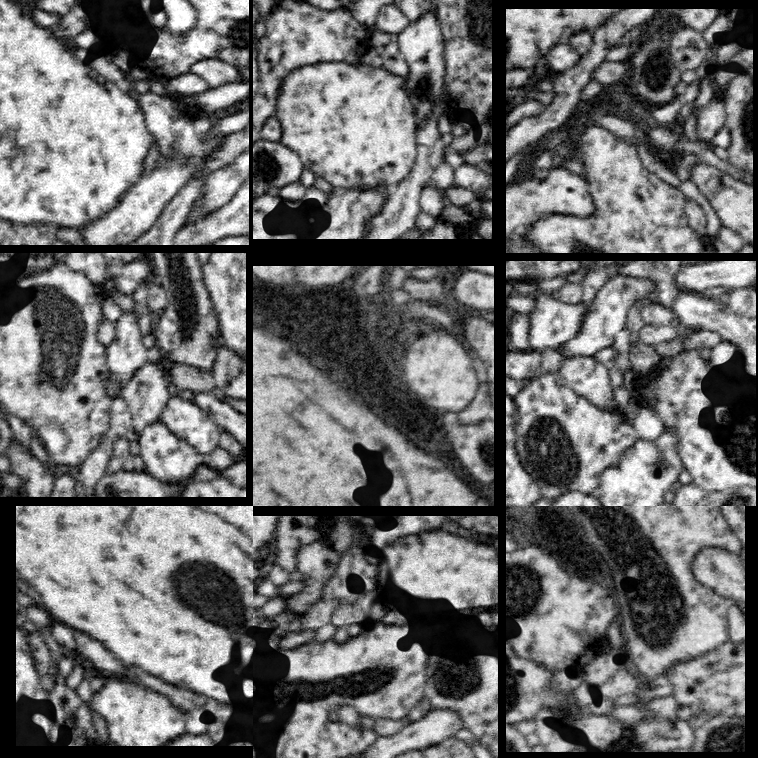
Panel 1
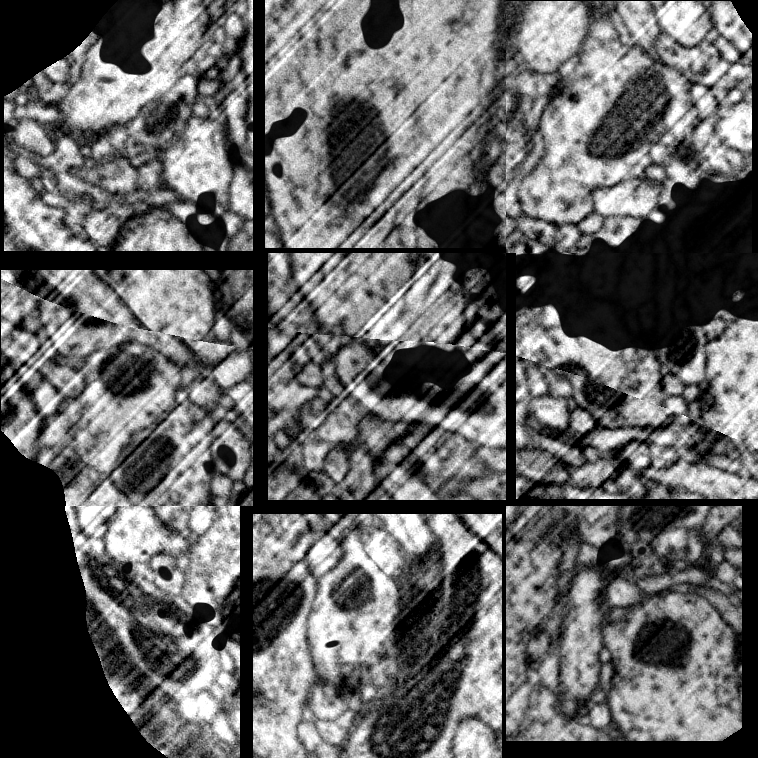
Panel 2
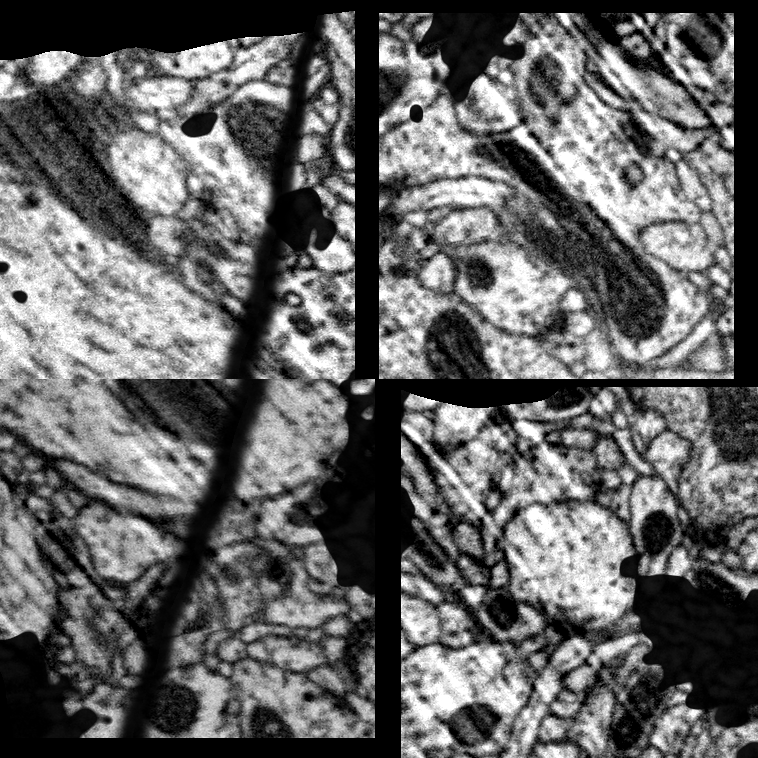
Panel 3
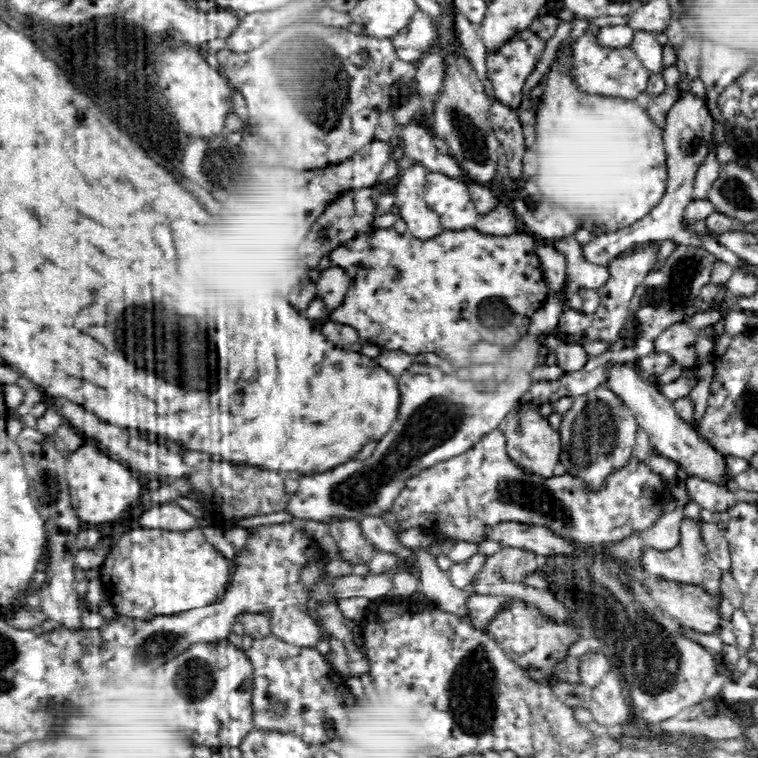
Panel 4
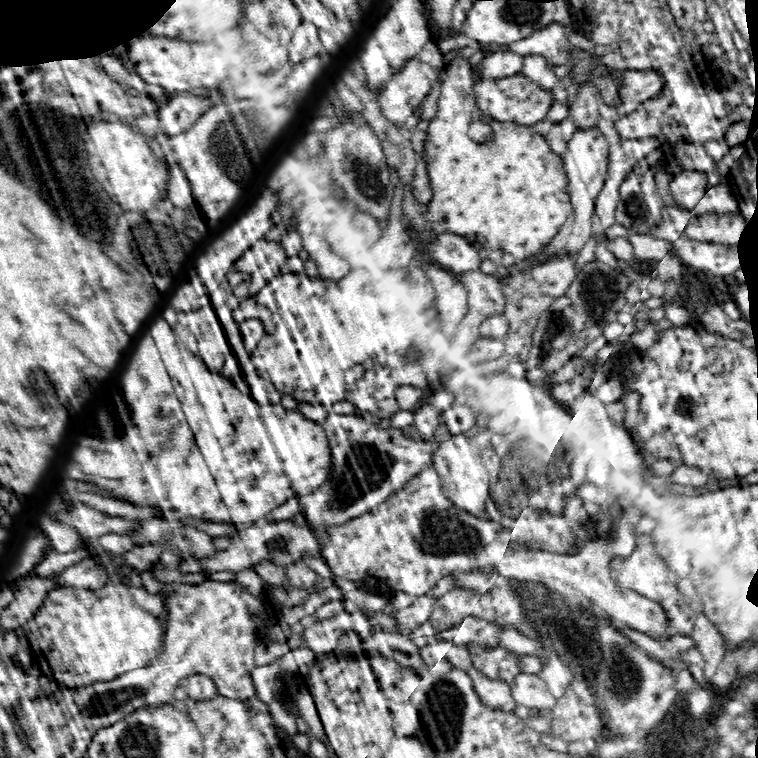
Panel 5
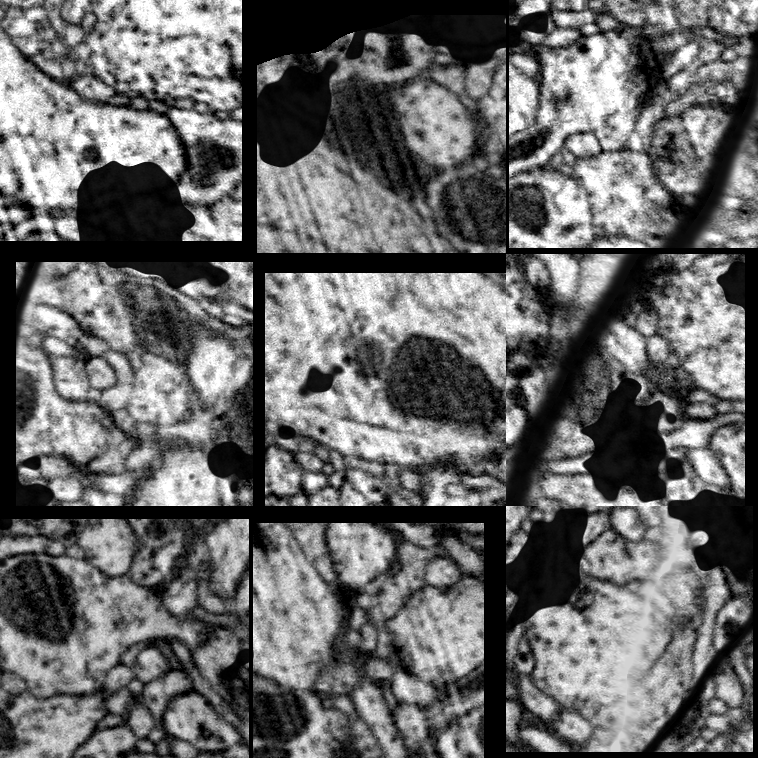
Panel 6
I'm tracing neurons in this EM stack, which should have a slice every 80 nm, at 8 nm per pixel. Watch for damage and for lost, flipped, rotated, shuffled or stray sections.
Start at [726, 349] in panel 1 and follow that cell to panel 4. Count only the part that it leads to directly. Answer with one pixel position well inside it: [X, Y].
[485, 608]

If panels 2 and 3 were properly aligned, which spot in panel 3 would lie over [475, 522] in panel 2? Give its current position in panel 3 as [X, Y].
[479, 133]

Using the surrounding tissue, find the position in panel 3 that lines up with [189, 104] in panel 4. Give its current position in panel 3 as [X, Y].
[139, 173]

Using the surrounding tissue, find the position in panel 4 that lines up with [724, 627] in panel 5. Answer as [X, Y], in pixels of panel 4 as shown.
[757, 617]

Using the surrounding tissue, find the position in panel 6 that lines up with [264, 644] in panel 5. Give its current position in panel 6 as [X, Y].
[641, 97]

